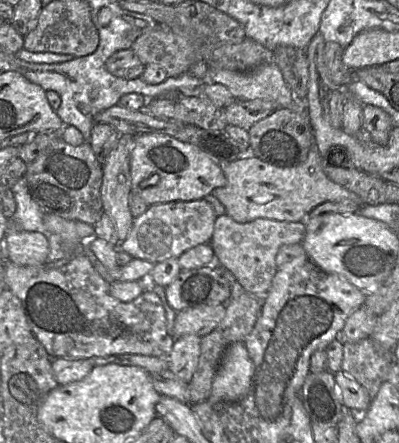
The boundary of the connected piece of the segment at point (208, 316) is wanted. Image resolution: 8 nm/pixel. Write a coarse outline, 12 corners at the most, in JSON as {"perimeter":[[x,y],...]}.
{"perimeter":[[225,304],[177,312],[175,336],[204,337],[220,324]]}

